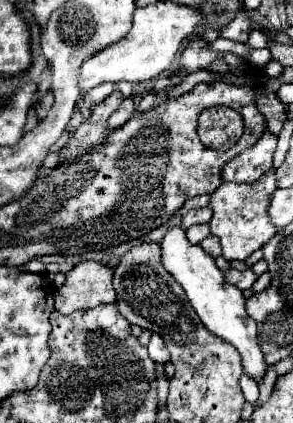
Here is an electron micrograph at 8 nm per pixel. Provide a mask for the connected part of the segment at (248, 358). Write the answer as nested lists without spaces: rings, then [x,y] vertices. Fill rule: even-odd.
[[[169,227],[167,233],[163,235],[159,247],[161,247],[161,263],[163,263],[163,267],[185,289],[187,299],[193,305],[193,309],[197,311],[197,315],[203,321],[203,325],[213,335],[217,335],[217,337],[225,339],[227,343],[235,345],[237,351],[241,353],[241,361],[243,361],[245,373],[251,379],[259,381],[265,375],[267,365],[265,365],[263,353],[259,349],[257,325],[245,311],[245,297],[243,297],[243,293],[235,285],[231,285],[231,283],[227,283],[223,279],[223,271],[215,265],[215,259],[211,255],[207,255],[201,249],[201,245],[193,245],[187,239],[183,227]]]

